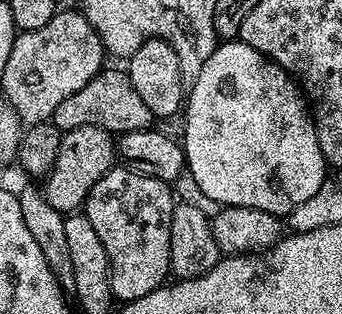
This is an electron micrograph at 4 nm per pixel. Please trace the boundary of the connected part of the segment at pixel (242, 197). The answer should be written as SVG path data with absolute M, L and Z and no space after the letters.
M239 38L217 43L214 54L206 58L206 66L202 66L194 86L187 89L183 120L182 147L187 175L192 175L201 194L216 206L253 208L284 218L325 182L326 161L307 99L285 68Z

